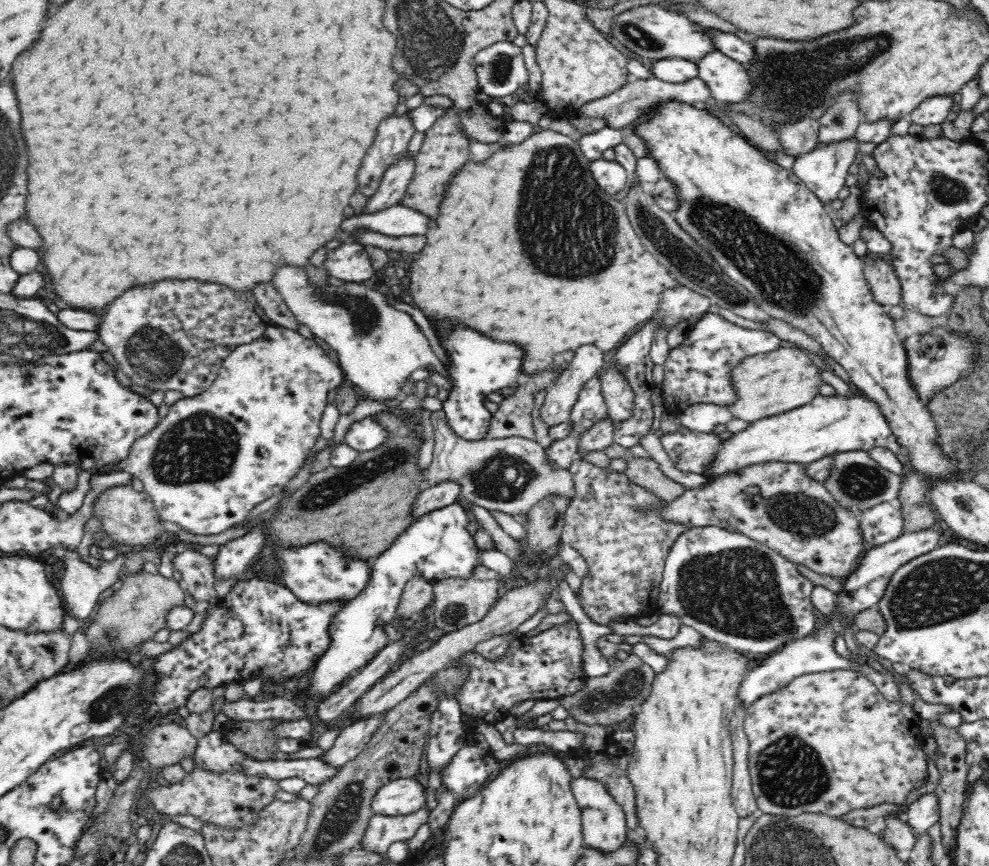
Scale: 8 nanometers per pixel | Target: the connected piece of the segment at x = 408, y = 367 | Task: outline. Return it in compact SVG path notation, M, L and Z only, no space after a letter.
M292 266L280 268L272 279L272 283L279 290L297 321L308 326L314 335L325 340L336 350L346 381L356 387L359 398L380 401L400 397L406 378L416 369L424 369L428 366L447 380L453 381L449 369L434 354L426 336L418 328L416 322L407 313L394 309L384 293L364 286L362 283L346 283L340 287L330 284L324 287L312 287L308 285L306 272Z

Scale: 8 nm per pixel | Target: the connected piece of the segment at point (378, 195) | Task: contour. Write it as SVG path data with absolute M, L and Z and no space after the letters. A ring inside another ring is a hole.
M405 156L390 170L386 170L378 190L371 198L367 198L366 207L360 210L360 215L374 214L399 205L406 195L414 170L415 160L409 160Z

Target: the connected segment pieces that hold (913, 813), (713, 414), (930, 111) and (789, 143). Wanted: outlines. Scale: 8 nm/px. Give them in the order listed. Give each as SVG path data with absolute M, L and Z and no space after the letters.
M934 792L919 796L917 800L909 804L908 811L904 814L904 817L916 835L928 831L930 826L940 820L938 795Z
M694 404L678 413L681 424L696 432L711 433L716 424L732 420L732 413L726 407L715 404Z
M933 96L923 100L910 114L910 122L920 126L942 125L948 112L956 108L957 97Z
M802 119L786 123L778 129L778 137L784 153L795 159L813 151L818 145L819 122L814 119Z

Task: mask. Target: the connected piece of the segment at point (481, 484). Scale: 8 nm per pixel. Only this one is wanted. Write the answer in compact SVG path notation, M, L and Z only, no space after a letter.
M443 410L430 416L435 435L433 459L426 471L425 486L446 481L460 485L460 496L488 510L500 510L514 516L527 513L537 502L550 494L573 498L572 473L564 469L550 469L544 447L521 436L510 438L466 440L458 436L448 424Z

